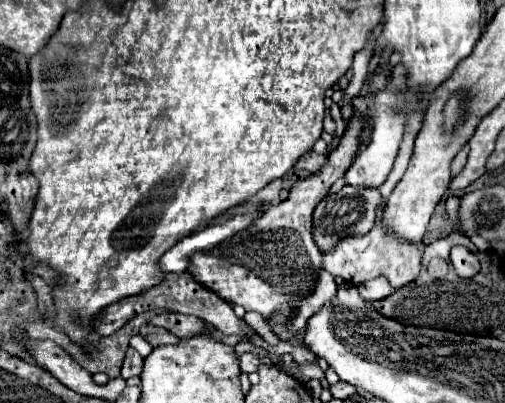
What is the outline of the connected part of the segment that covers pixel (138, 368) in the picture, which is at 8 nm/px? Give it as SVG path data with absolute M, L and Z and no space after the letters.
M130 347L126 351L126 359L124 359L124 365L122 365L122 377L130 379L134 375L140 375L142 373L142 365L144 365L144 359L138 355L136 349Z

